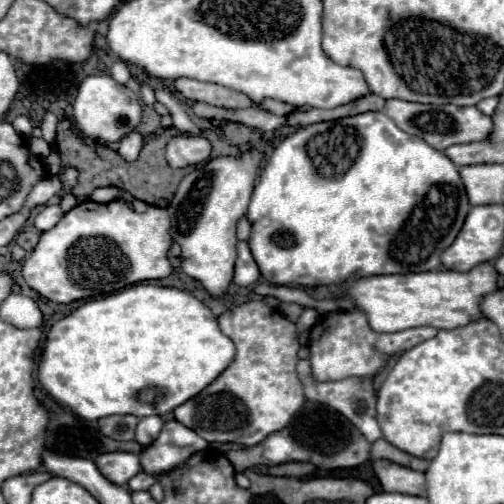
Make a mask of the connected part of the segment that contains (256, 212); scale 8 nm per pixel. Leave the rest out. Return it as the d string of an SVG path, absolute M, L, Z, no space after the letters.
M382 111L360 113L354 117L344 117L342 121L326 121L318 125L310 125L288 135L270 155L270 163L260 173L260 179L254 187L248 221L252 223L252 233L248 239L250 251L262 277L272 285L288 285L288 287L316 287L316 285L338 285L352 279L372 277L372 275L390 275L390 273L414 273L414 271L432 271L440 267L440 255L444 249L452 245L456 235L460 233L466 215L470 213L470 203L466 197L466 189L462 185L458 167L438 149L426 145L420 137L412 137L400 131L394 121Z

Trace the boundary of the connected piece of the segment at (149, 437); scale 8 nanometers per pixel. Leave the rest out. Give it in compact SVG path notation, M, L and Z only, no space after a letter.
M152 415L152 417L142 417L142 419L138 421L134 441L136 441L136 443L140 443L142 447L150 445L150 443L158 437L158 433L160 433L162 425L164 425L164 421L162 421L162 417L158 417L158 415Z

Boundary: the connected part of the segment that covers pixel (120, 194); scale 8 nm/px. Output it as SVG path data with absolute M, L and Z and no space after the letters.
M96 187L92 191L90 199L96 201L96 203L110 203L110 201L116 201L116 199L122 199L122 201L128 201L128 203L134 201L134 197L128 191L122 191L118 187Z

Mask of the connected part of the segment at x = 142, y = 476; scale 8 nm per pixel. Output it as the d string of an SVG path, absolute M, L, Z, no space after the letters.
M140 471L138 475L134 475L130 481L128 481L128 487L130 491L138 491L138 489L148 489L150 485L156 483L156 477L154 475L148 475L144 471Z

